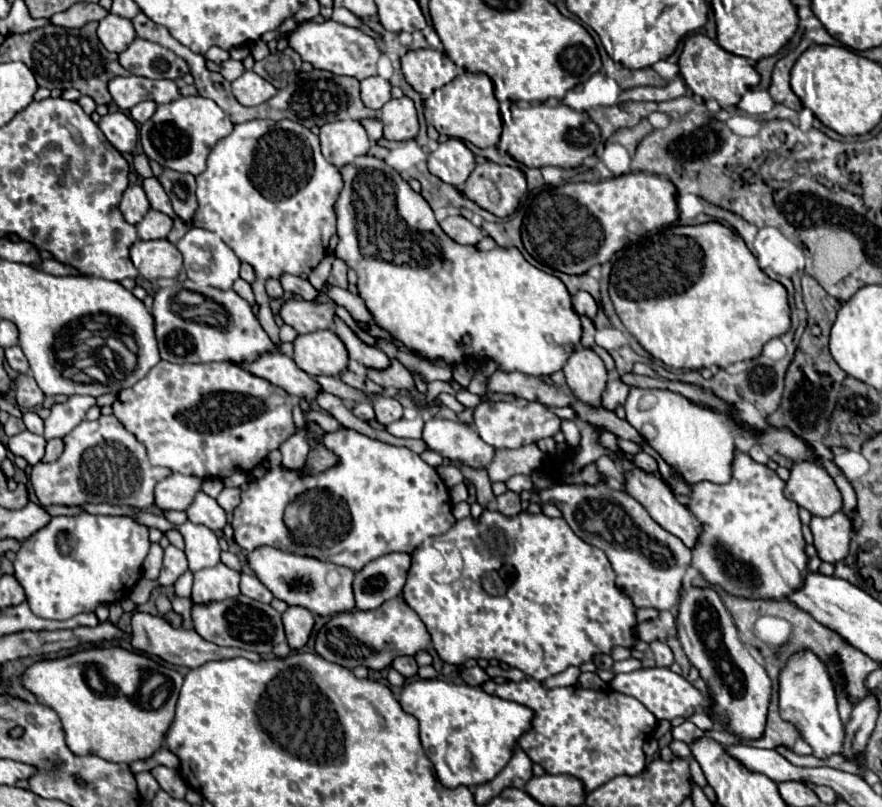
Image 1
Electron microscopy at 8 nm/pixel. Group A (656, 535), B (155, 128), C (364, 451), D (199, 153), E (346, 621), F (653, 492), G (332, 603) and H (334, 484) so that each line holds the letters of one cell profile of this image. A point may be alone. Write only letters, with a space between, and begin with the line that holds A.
A
B D
C H
E
F
G

